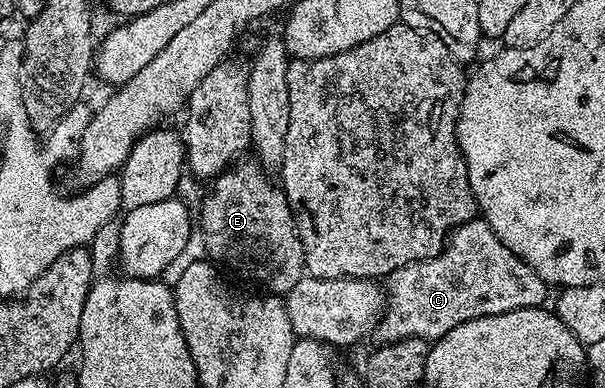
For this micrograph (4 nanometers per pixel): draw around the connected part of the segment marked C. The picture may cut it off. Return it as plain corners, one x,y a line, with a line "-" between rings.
473,217
469,223
455,228
448,236
442,253
433,259
423,259
391,271
386,276
386,306
376,324
374,335
380,338
381,344
393,343
399,339
426,339
435,341
442,338
450,329
462,325
466,321
474,321
478,317
490,317
498,313
510,313
523,307
538,307
545,301
546,284
522,262
518,256
490,229
483,217

